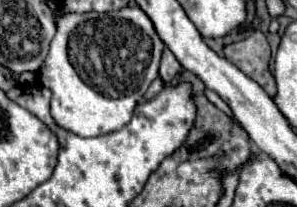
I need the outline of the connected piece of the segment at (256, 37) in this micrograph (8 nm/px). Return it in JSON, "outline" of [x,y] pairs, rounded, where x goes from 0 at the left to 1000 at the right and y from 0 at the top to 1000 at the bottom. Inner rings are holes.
{"outline":[[[848,145],[822,193],[781,203],[754,232],[761,290],[801,319],[822,357],[862,386],[909,464],[929,454],[923,367],[909,357],[909,213],[882,145]]]}

